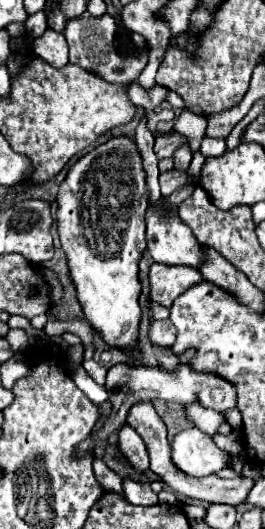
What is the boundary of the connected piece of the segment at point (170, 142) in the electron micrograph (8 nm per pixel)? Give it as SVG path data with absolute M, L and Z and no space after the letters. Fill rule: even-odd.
M174 132L174 136L160 136L160 138L156 138L154 154L158 156L158 160L162 160L162 158L172 158L174 150L176 150L180 144L188 144L188 142L186 142L186 138L180 136L178 132Z

